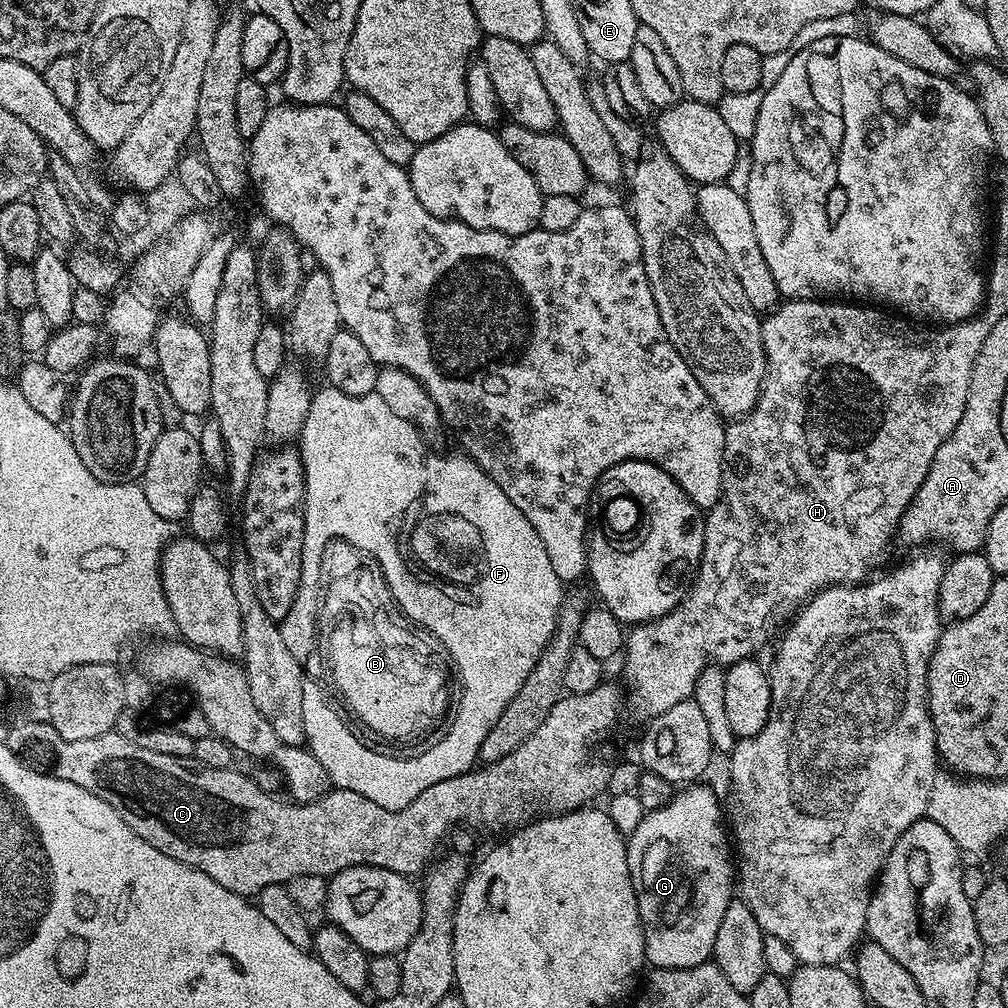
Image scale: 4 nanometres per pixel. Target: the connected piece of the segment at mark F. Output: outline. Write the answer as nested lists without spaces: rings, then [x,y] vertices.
[[[327,386],[321,388],[321,392],[317,391],[312,397],[310,410],[306,414],[306,422],[298,437],[298,451],[304,463],[302,578],[298,586],[298,594],[294,598],[294,606],[290,606],[290,614],[286,614],[286,618],[279,621],[279,626],[282,630],[282,638],[290,649],[290,654],[294,654],[297,660],[301,662],[307,661],[314,643],[314,600],[313,597],[312,600],[308,597],[308,584],[313,583],[312,576],[316,572],[316,560],[320,556],[320,547],[324,546],[324,539],[327,536],[348,536],[348,542],[356,540],[356,544],[364,544],[364,550],[371,550],[376,552],[376,556],[380,556],[382,572],[388,572],[388,577],[383,581],[389,596],[398,598],[398,602],[404,604],[404,608],[408,608],[408,612],[412,612],[412,616],[416,616],[416,620],[424,620],[424,624],[428,624],[428,628],[436,628],[436,632],[440,632],[440,636],[444,636],[444,644],[447,648],[452,648],[453,654],[456,655],[456,673],[460,676],[462,689],[460,705],[456,711],[456,716],[452,719],[448,733],[438,742],[434,742],[434,746],[430,746],[430,750],[426,750],[422,754],[401,758],[399,756],[387,756],[374,751],[372,748],[367,748],[344,725],[344,720],[333,705],[322,702],[321,697],[316,694],[313,696],[305,694],[302,698],[302,722],[304,723],[306,747],[309,752],[314,754],[314,758],[318,758],[318,762],[322,762],[322,770],[326,770],[329,781],[335,787],[349,788],[354,790],[354,794],[362,794],[362,798],[370,798],[370,802],[382,806],[382,810],[402,810],[406,806],[410,806],[414,802],[414,798],[418,798],[418,794],[422,794],[422,790],[426,790],[426,786],[434,786],[434,782],[443,782],[446,778],[454,778],[463,772],[472,771],[477,763],[480,747],[483,739],[487,736],[487,732],[494,726],[494,722],[501,717],[507,704],[526,681],[527,675],[534,670],[536,660],[552,639],[562,601],[562,593],[560,594],[562,585],[558,574],[554,574],[554,566],[550,566],[550,557],[546,554],[546,546],[542,546],[542,538],[538,538],[538,530],[534,530],[534,526],[530,526],[530,522],[526,522],[526,514],[522,514],[522,510],[518,510],[518,506],[514,506],[514,502],[510,502],[510,498],[506,498],[502,486],[498,486],[498,482],[494,482],[494,478],[485,474],[475,462],[463,454],[443,456],[442,453],[427,448],[424,445],[425,437],[420,429],[410,422],[406,422],[406,418],[398,418],[398,414],[394,414],[394,410],[390,410],[390,406],[386,406],[386,402],[382,402],[380,396],[375,394],[351,396],[350,394],[342,394],[342,390],[337,388]]]

